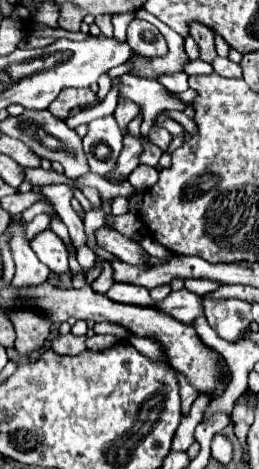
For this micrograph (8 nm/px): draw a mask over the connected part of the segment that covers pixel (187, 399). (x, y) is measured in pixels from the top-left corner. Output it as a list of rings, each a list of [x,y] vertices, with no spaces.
[[[176,373],[176,379],[178,379],[178,385],[180,385],[180,397],[182,397],[182,413],[186,415],[189,413],[192,404],[195,399],[198,397],[198,391],[196,391],[196,387],[188,381],[188,377],[186,375],[182,375],[182,373]]]

